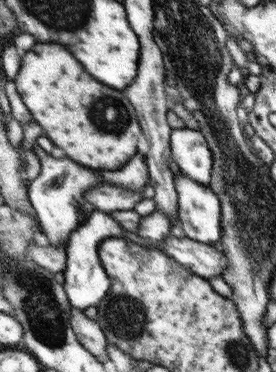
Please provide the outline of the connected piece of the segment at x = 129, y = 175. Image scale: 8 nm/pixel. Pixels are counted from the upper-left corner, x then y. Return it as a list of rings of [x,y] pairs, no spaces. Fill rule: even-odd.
[[[139,151],[132,159],[116,170],[96,169],[96,173],[105,180],[106,183],[114,186],[123,186],[132,190],[143,190],[149,183],[148,166],[146,166],[145,155]]]

